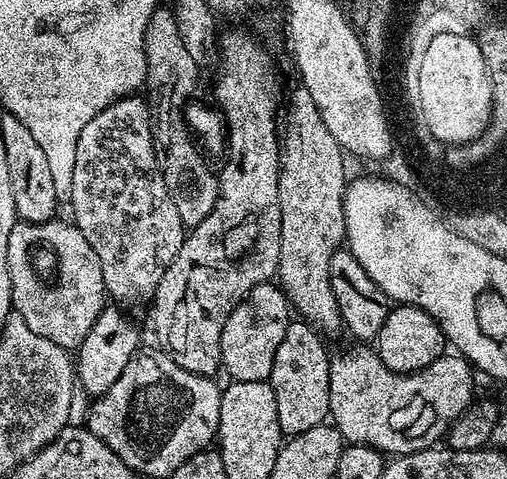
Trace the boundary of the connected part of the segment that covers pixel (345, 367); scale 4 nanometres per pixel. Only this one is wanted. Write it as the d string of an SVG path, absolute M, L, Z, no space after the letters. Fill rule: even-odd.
M357 347L361 348L349 348L329 361L329 410L342 441L367 444L393 458L424 452L474 403L475 368L460 354L442 354L418 372L393 372L372 347Z

